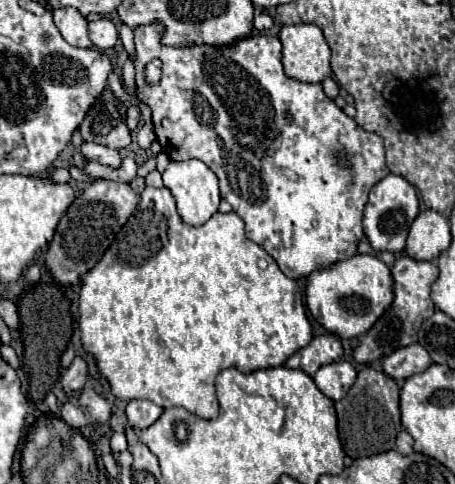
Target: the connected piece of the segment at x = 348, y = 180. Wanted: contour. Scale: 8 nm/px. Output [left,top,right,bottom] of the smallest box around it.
[134,25,390,279]

